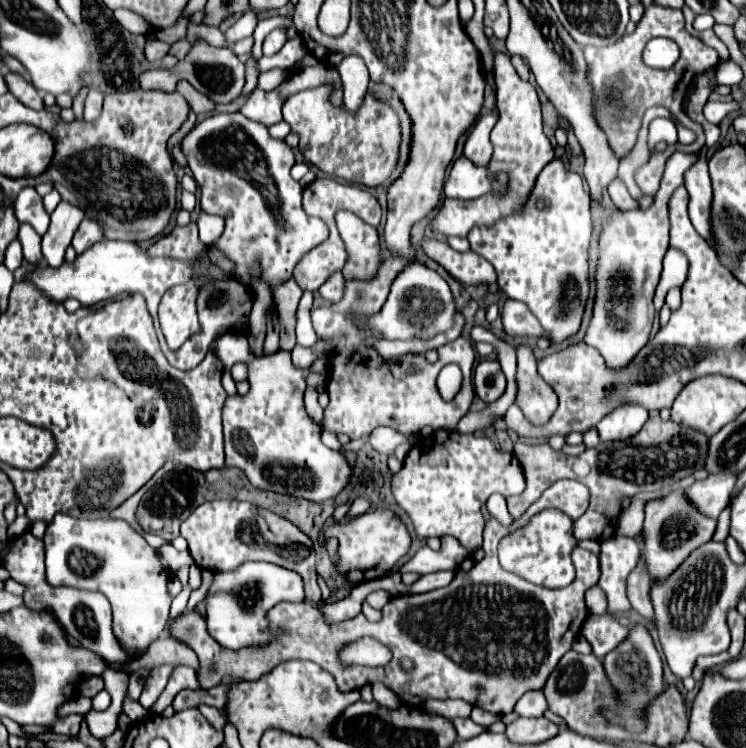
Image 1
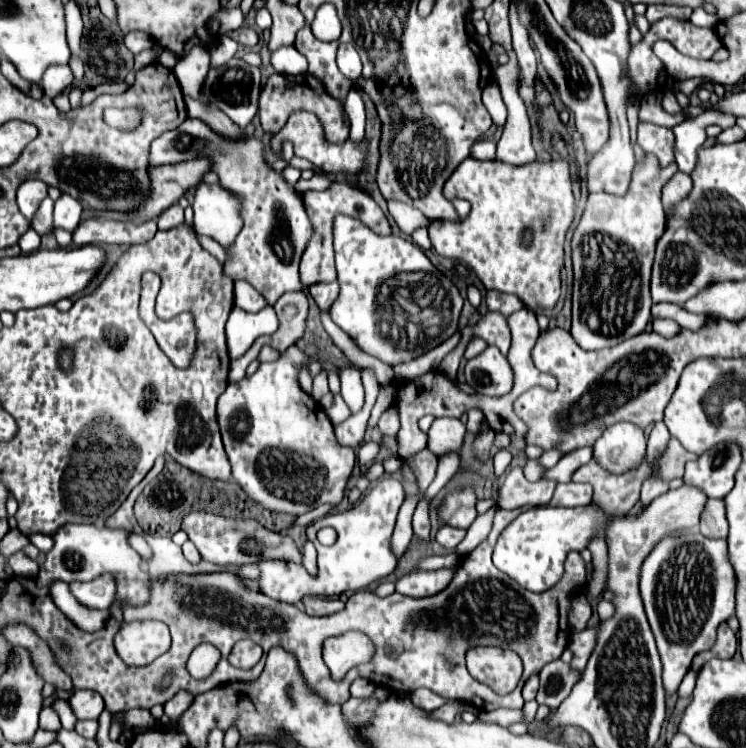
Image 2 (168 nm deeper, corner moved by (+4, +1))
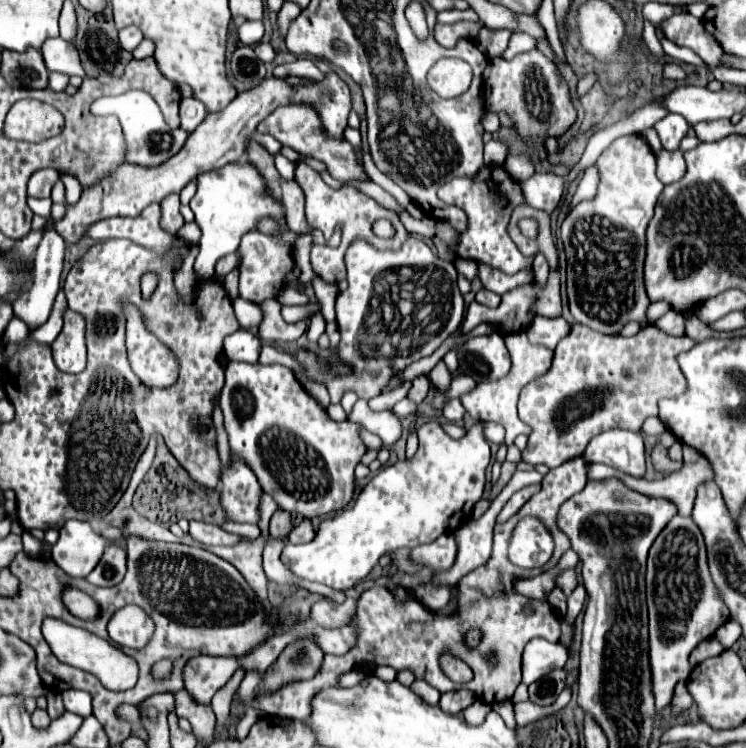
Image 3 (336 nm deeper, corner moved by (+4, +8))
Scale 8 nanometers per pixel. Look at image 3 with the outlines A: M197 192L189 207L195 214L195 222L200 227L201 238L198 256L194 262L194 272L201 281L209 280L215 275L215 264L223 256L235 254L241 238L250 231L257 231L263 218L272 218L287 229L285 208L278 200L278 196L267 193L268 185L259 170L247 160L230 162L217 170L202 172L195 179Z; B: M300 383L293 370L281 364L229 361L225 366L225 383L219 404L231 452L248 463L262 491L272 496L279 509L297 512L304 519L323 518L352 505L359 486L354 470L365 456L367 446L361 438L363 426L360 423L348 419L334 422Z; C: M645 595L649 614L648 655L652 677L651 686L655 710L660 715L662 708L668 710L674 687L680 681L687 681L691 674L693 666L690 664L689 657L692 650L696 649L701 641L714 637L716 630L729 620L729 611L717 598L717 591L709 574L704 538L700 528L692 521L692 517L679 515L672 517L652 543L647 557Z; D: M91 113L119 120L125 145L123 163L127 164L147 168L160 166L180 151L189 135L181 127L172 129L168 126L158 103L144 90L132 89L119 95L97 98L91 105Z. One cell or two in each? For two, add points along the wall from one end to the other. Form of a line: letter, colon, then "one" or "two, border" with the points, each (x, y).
A: one
B: one
C: one
D: one

